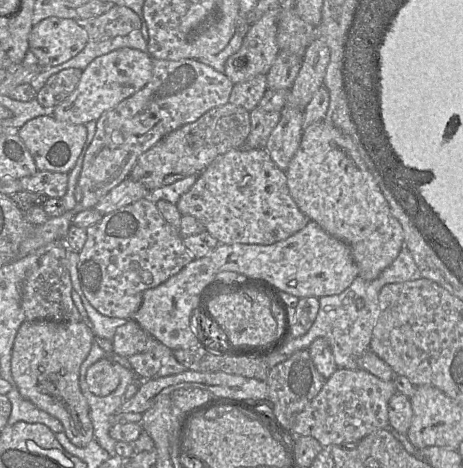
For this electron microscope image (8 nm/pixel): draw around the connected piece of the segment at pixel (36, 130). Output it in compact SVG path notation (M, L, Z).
M51 114L29 120L17 135L31 153L38 171L52 171L68 174L76 164L86 140L87 130L84 124L71 124L59 121Z

